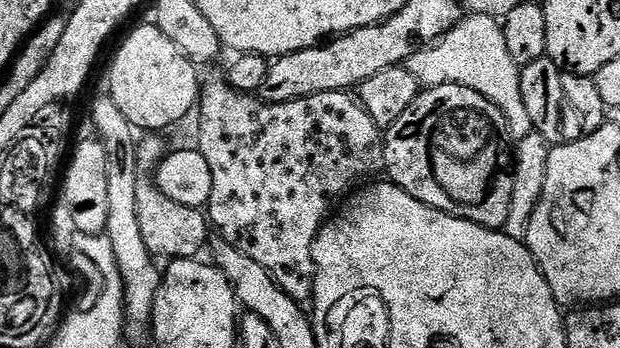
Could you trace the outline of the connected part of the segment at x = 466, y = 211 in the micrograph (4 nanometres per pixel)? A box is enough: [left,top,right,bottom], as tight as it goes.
[384,85,514,230]

